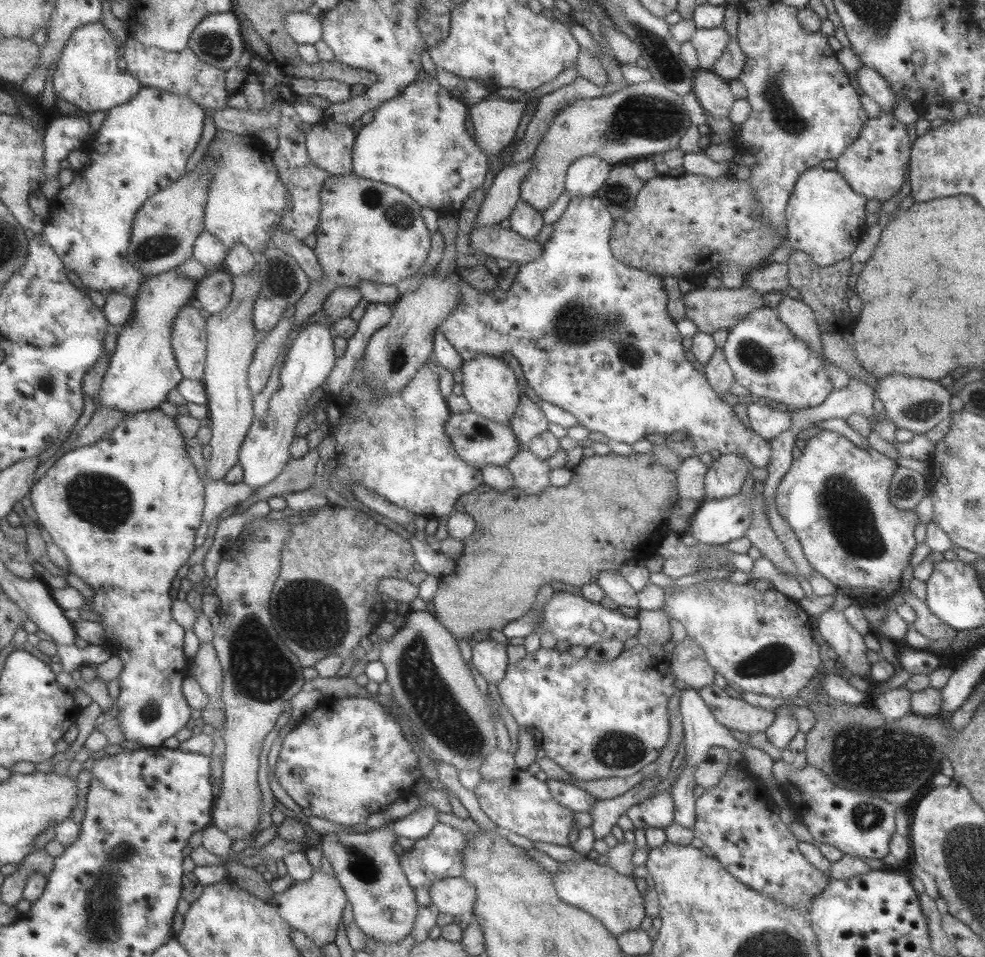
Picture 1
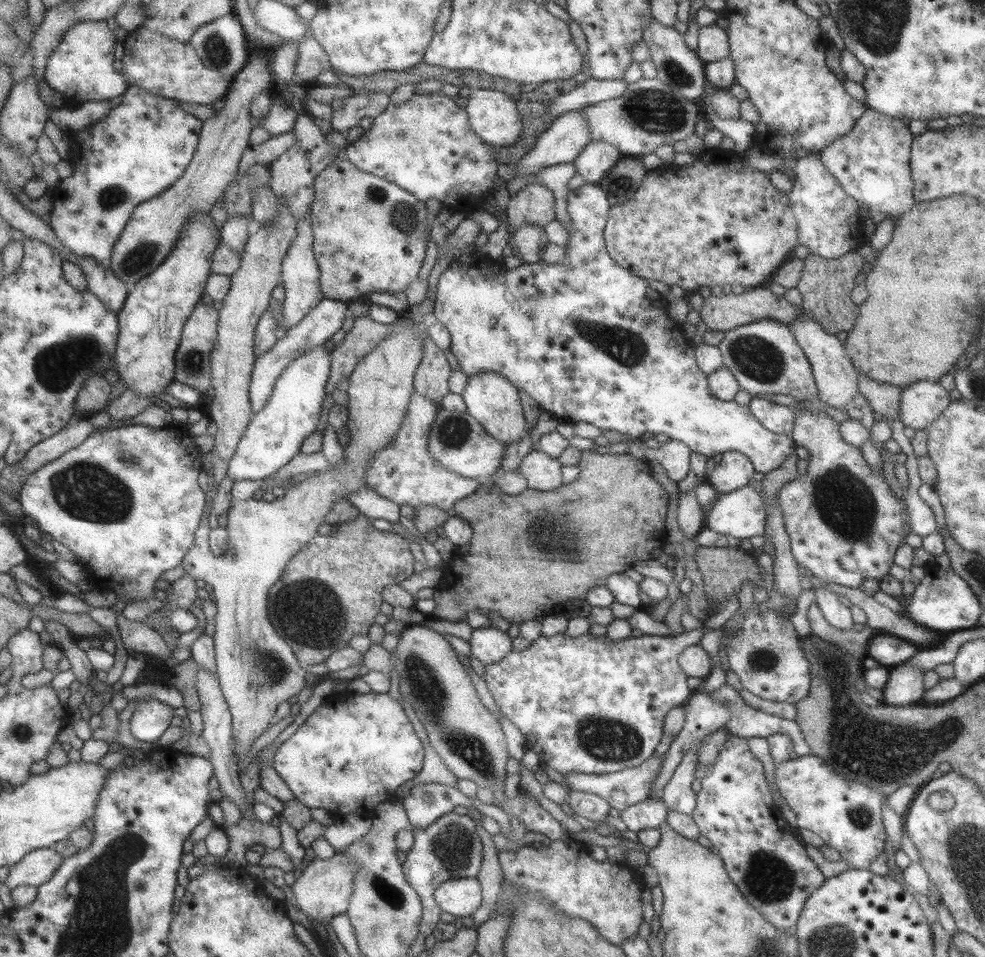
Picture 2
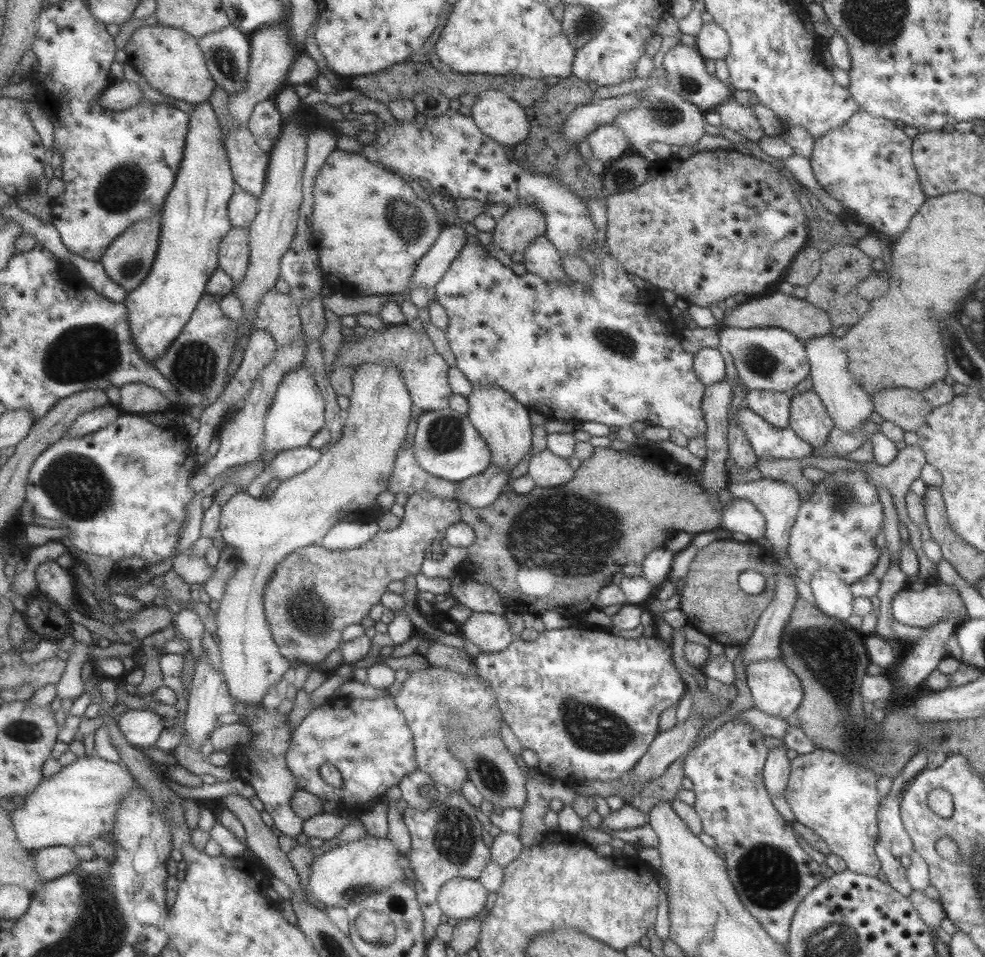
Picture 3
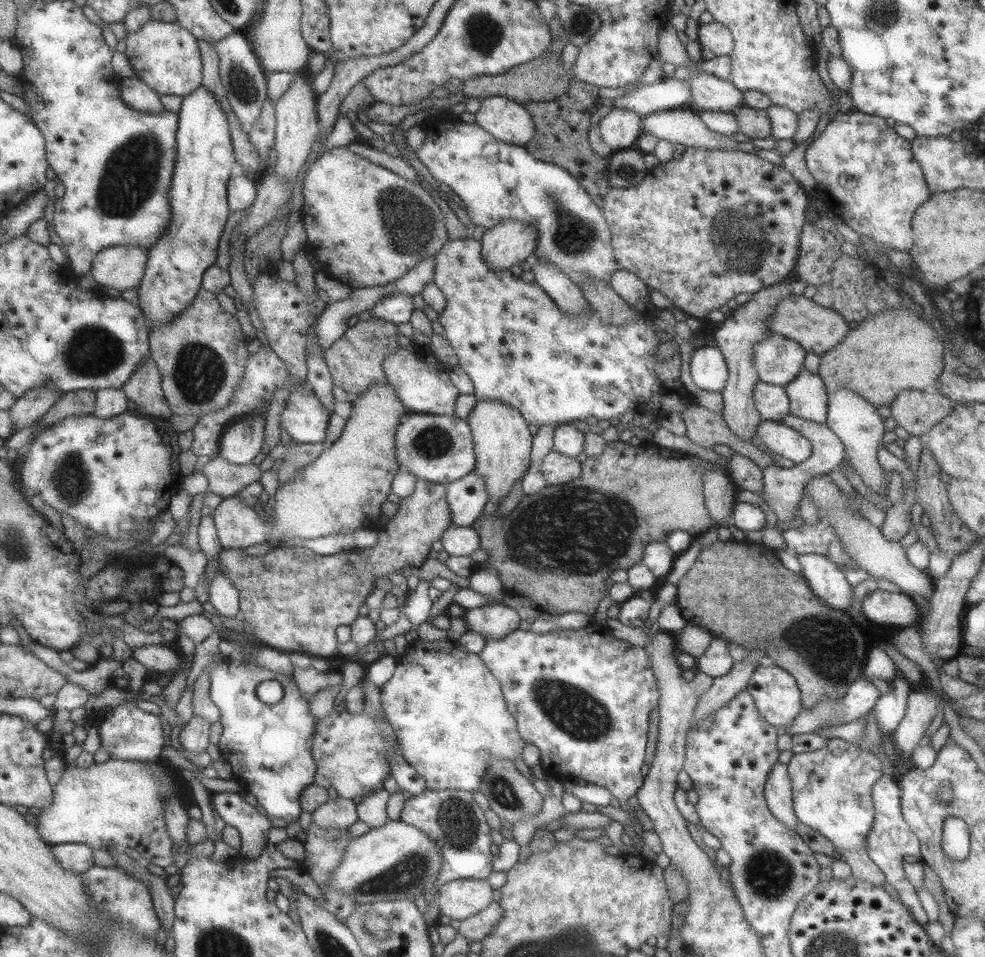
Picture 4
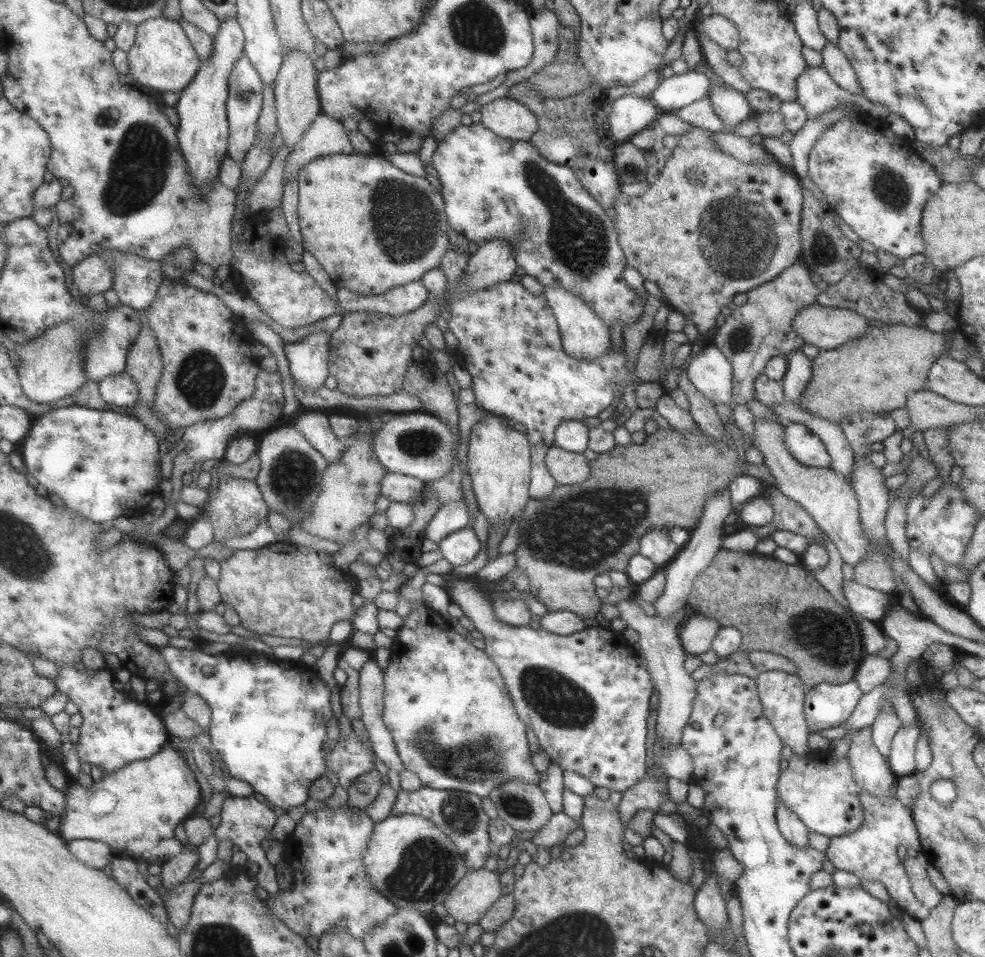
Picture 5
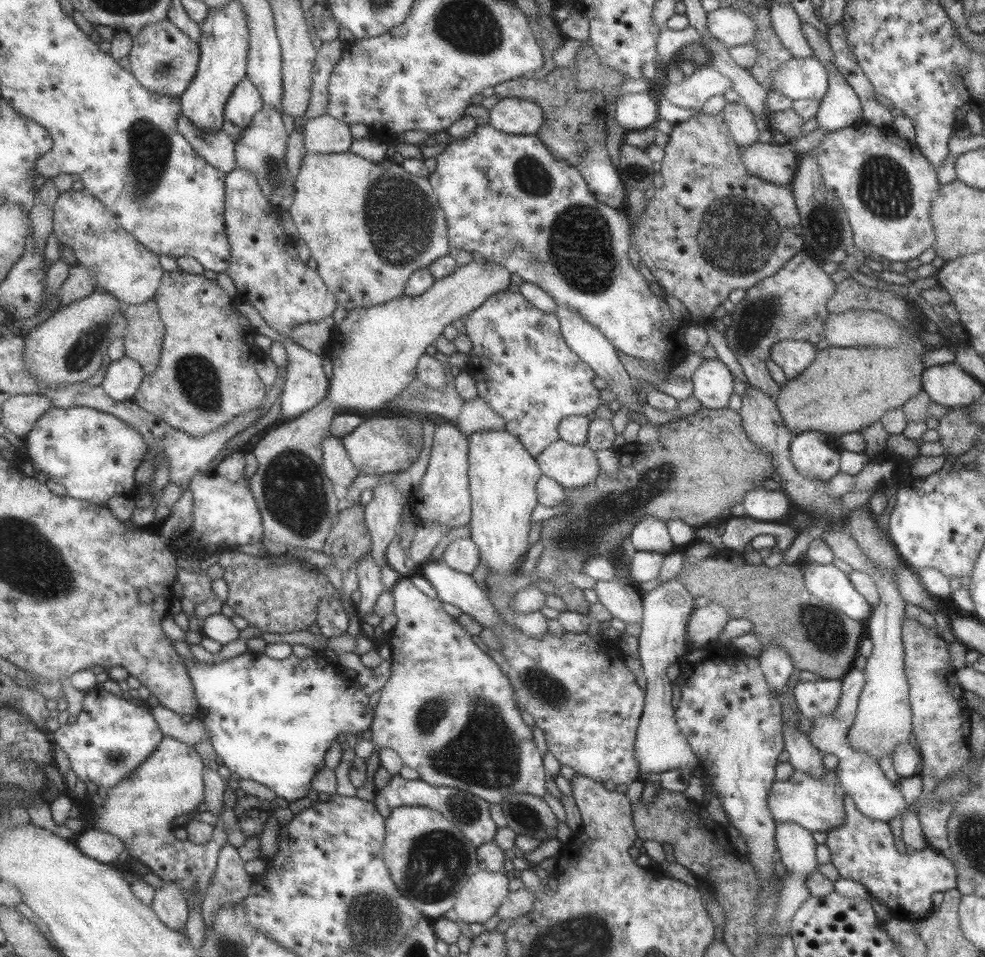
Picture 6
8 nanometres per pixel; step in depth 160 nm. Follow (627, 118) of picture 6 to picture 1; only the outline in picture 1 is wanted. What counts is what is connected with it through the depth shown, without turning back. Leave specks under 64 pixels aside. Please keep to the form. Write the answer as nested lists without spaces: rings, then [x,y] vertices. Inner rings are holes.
[[[581,156],[570,162],[564,179],[564,190],[571,197],[595,195],[607,180],[612,165],[597,156]]]

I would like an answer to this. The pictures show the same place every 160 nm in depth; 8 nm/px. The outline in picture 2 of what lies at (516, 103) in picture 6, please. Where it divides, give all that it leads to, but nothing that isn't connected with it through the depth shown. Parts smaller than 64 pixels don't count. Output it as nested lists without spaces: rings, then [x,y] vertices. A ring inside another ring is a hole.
[[[474,89],[465,109],[470,128],[485,144],[493,148],[512,146],[522,130],[516,101],[497,90]]]

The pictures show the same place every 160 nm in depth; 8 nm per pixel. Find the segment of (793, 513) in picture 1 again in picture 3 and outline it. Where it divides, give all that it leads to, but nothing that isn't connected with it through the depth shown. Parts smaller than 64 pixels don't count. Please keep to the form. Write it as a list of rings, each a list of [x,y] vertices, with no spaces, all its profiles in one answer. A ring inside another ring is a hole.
[[[811,389],[790,398],[788,427],[815,448],[822,446],[834,426],[821,399]],[[836,470],[814,485],[809,498],[800,501],[795,522],[789,531],[786,552],[796,568],[811,574],[819,567],[829,569],[845,585],[871,572],[879,558],[875,535],[884,512],[878,490],[866,481],[862,470]]]

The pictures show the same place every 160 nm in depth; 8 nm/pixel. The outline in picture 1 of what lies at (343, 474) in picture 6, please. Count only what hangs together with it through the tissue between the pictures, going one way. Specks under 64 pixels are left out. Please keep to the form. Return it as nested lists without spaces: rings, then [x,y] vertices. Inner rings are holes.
[[[309,323],[293,340],[282,367],[278,372],[279,388],[269,398],[268,407],[260,419],[254,419],[239,445],[238,465],[242,468],[242,481],[253,490],[267,484],[283,470],[290,459],[289,445],[294,441],[295,425],[304,415],[307,398],[320,391],[335,362],[332,330],[327,324]]]

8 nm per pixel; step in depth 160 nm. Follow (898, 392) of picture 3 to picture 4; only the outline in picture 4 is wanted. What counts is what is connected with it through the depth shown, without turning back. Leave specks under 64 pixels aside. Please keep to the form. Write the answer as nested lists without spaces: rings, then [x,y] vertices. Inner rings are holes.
[[[906,389],[896,395],[889,408],[897,426],[922,438],[933,425],[950,414],[953,403],[934,389]]]

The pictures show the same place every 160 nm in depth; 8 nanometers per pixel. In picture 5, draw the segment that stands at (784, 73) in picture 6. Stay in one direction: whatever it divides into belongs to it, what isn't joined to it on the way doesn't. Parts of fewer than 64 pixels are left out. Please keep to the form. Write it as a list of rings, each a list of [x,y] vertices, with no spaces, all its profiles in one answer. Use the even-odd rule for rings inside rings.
[[[806,66],[795,77],[794,83],[796,90],[794,100],[805,110],[807,120],[813,120],[815,116],[833,110],[843,103],[855,105],[858,110],[875,118],[884,118],[889,113],[863,95],[851,94],[839,88],[822,66]]]

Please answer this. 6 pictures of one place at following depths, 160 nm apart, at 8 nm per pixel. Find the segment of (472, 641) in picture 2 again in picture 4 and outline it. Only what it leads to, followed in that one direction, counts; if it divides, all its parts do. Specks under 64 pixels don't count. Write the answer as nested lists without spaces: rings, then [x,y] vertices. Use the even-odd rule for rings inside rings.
[[[499,603],[465,609],[463,620],[469,632],[475,632],[483,639],[499,640],[518,629],[520,618],[513,608]]]

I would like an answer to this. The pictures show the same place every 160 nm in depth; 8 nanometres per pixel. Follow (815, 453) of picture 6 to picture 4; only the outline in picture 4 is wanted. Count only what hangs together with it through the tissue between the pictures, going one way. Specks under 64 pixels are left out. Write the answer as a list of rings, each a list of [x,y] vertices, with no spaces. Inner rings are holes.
[[[762,419],[755,434],[769,450],[794,464],[803,462],[812,451],[811,443],[800,432],[780,421]]]

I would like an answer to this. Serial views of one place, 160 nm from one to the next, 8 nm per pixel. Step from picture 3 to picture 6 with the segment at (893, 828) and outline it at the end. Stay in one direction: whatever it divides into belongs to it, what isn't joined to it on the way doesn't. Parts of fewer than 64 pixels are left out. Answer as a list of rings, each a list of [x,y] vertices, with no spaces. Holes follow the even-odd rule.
[[[846,795],[842,801],[844,819],[838,827],[826,832],[825,842],[831,853],[830,862],[839,872],[839,878],[849,878],[849,880],[862,884],[870,896],[880,900],[890,910],[892,918],[917,921],[933,912],[931,894],[956,888],[956,871],[952,862],[929,846],[921,850],[914,850],[911,854],[905,853],[901,847],[895,844],[893,834],[889,831],[888,822],[863,816],[855,808],[849,795]]]

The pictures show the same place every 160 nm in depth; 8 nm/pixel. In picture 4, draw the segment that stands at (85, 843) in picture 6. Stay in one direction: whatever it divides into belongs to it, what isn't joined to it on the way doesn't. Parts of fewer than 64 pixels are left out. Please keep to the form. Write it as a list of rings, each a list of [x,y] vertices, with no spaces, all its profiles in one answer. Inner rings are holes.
[[[59,843],[52,845],[52,853],[63,870],[82,874],[94,866],[93,849],[83,843]]]

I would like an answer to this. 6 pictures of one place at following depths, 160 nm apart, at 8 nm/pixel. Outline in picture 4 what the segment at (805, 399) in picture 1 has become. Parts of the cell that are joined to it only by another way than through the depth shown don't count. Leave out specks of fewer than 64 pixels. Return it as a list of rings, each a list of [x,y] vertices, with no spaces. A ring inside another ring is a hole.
[[[772,333],[753,347],[753,362],[758,380],[785,387],[803,369],[806,350],[795,341]]]

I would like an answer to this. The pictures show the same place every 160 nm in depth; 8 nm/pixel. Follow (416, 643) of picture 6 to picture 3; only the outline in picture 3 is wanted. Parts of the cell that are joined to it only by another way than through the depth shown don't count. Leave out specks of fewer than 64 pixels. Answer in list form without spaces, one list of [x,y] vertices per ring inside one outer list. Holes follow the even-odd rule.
[[[427,666],[415,670],[401,682],[401,689],[394,695],[393,702],[405,717],[405,723],[413,735],[415,769],[428,774],[435,782],[453,791],[468,781],[464,764],[448,749],[447,737],[451,725],[463,727],[463,735],[479,739],[485,733],[498,733],[502,714],[497,706],[493,689],[477,676],[463,676],[449,668]],[[450,714],[462,716],[463,720],[451,722]]]

